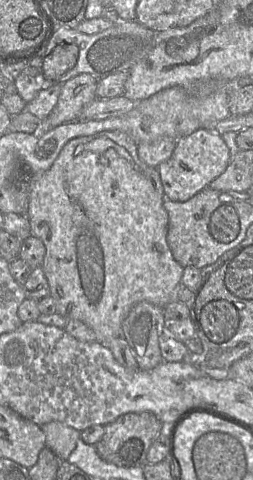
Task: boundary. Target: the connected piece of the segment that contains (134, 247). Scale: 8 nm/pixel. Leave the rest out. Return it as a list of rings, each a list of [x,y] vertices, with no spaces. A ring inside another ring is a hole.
[[[118,130],[71,139],[64,145],[50,169],[39,175],[31,175],[29,208],[26,216],[30,222],[32,235],[39,238],[46,248],[42,269],[48,280],[50,296],[56,301],[58,314],[67,320],[80,320],[87,324],[95,332],[97,342],[107,345],[113,339],[122,337],[123,320],[135,304],[146,301],[165,307],[172,301],[178,301],[177,289],[182,285],[184,268],[174,259],[167,242],[169,216],[163,205],[164,200],[165,194],[158,169],[145,164],[138,156],[137,144],[129,135]]]

